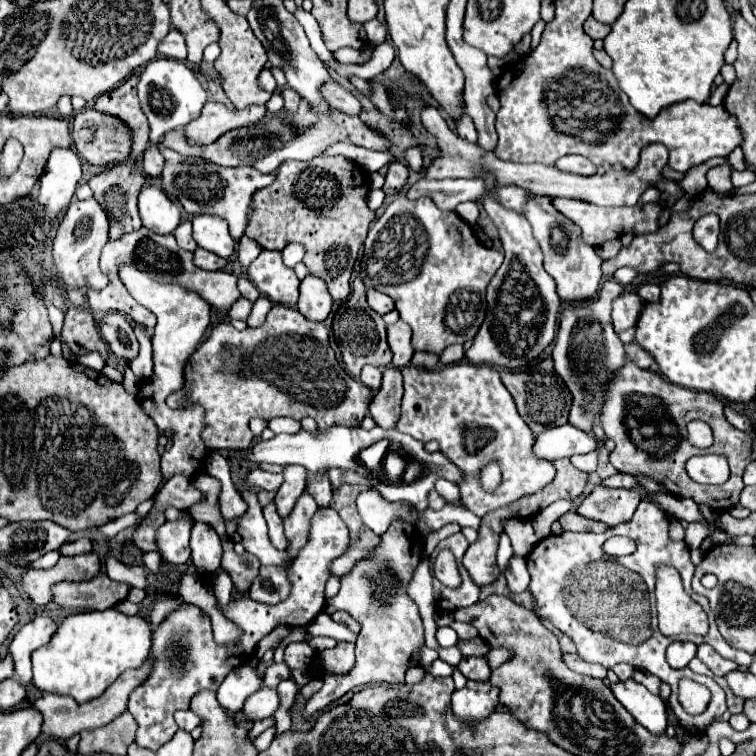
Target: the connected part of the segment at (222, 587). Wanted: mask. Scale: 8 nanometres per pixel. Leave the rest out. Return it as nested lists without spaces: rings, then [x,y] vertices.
[[[218,569],[214,573],[214,595],[222,607],[226,607],[230,603],[230,599],[232,599],[230,593],[232,593],[232,581],[228,581],[228,575],[222,573],[222,569]]]

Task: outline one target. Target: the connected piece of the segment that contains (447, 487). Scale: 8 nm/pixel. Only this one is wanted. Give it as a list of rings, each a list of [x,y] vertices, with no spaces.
[[[441,479],[436,482],[435,490],[446,499],[446,503],[464,507],[464,503],[460,501],[460,490],[457,484]]]

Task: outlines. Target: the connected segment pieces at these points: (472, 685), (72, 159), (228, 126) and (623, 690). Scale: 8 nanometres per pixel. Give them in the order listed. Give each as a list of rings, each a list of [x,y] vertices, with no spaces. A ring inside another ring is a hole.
[[[468,681],[464,689],[452,693],[452,711],[462,721],[488,717],[498,705],[498,689],[490,683]]]
[[[54,147],[44,167],[44,175],[40,177],[42,187],[38,195],[38,201],[44,205],[50,219],[60,219],[64,215],[80,177],[82,167],[76,153],[66,147]]]
[[[208,101],[202,107],[200,117],[184,127],[184,133],[186,133],[190,143],[198,143],[198,145],[202,143],[204,145],[204,143],[216,141],[220,135],[224,135],[232,129],[252,125],[252,123],[260,121],[264,115],[266,115],[266,107],[252,105],[252,107],[242,109],[242,111],[238,111],[238,109],[230,111],[222,103]]]
[[[634,679],[610,683],[614,697],[632,713],[632,717],[644,725],[650,733],[666,731],[666,709],[664,701],[652,695],[642,683]]]

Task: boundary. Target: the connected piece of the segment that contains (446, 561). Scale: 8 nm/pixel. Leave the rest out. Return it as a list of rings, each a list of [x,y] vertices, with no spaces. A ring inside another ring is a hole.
[[[442,551],[433,565],[433,575],[436,575],[444,585],[456,587],[460,585],[460,575],[458,575],[458,565],[456,559],[450,551]]]

